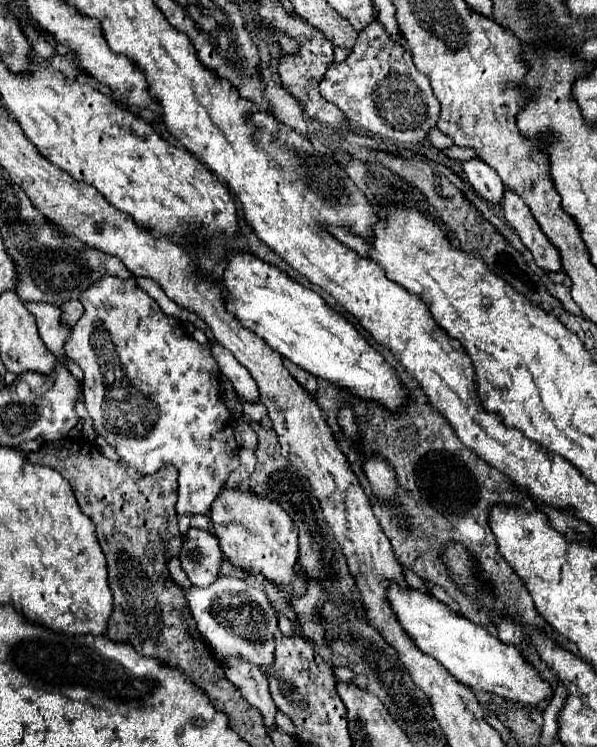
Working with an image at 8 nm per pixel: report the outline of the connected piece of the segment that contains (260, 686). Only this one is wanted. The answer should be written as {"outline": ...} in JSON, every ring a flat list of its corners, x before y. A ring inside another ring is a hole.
{"outline":[[228,658,224,672,226,672,226,678,242,692,242,696,254,708,258,708,262,712,266,728,276,728,274,726,276,706,274,706,270,690,268,690,266,674,258,666,246,664,246,660,238,660,238,658]]}

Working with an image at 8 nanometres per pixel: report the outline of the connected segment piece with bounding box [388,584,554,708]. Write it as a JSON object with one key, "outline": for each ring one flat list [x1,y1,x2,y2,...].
{"outline":[[390,584,388,598,398,622,410,634,414,644,428,656,436,658,472,692,490,692,504,700,518,702,526,708,536,708,540,702,550,702,554,698,552,686,544,678,540,678,538,672,534,672,534,666,522,660,522,652,518,652,518,648,500,642,496,636,486,632,486,628,470,622,460,614,450,612,434,596,422,594,412,588,402,590,398,584]]}

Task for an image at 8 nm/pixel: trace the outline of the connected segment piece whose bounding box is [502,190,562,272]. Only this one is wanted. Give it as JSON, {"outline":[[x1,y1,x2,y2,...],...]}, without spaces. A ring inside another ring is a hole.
{"outline":[[506,190,506,198,504,198,504,218,506,222,516,230,516,234,520,236,520,240,524,242,524,246,532,252,534,262,548,272,560,272,560,254,558,250,550,244,550,240,544,236,544,232,540,230,538,222,534,220,532,212,526,208,524,200,518,198,512,190]]}

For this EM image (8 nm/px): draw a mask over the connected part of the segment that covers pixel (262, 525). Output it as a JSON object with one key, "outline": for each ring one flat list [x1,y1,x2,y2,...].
{"outline":[[224,488,222,494,216,496,210,508,210,522,214,522,214,534,220,540,220,548,228,562,232,562,236,568,240,568,246,574,262,574,266,580,274,582,284,594,290,596,304,596,308,580,302,576,300,570,296,570,298,564,298,528,294,520,286,514,284,508,280,508,278,502,268,500,266,496,254,494,250,490,240,488]]}

